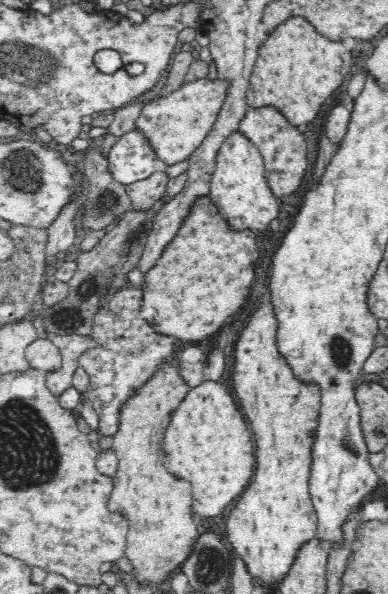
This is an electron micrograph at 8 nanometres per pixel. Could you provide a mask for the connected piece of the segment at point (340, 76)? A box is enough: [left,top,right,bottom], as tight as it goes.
[247,17,351,129]

